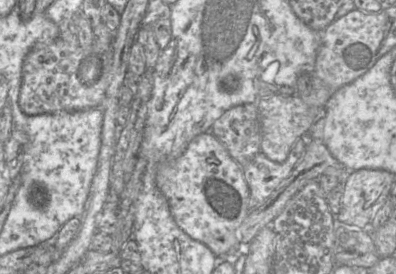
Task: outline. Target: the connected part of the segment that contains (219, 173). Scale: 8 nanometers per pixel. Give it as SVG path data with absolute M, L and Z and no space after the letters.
M210 131L195 136L178 157L162 163L156 173L156 185L167 201L175 223L191 238L208 246L219 258L225 258L237 248L236 230L249 213L250 192L242 168Z

